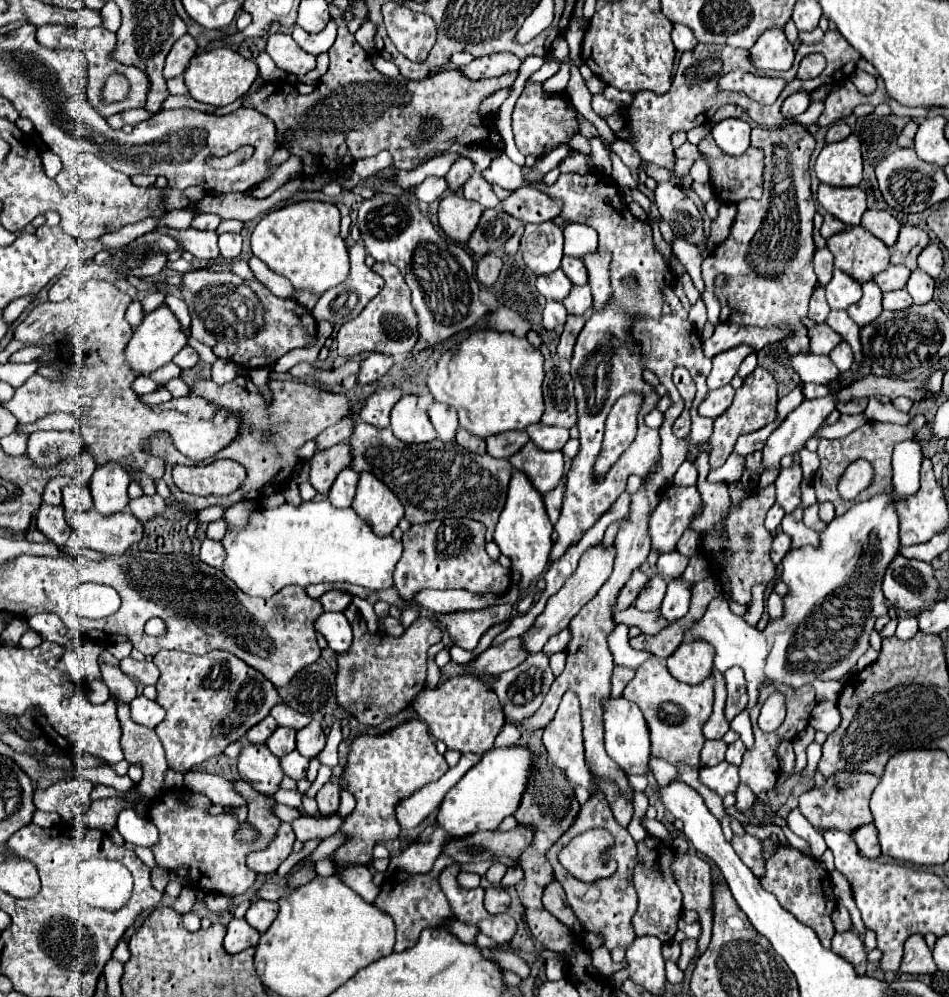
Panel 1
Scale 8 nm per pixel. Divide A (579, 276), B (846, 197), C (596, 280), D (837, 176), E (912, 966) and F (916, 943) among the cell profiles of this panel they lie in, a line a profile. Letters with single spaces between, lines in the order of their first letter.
A
B
C
D
E F

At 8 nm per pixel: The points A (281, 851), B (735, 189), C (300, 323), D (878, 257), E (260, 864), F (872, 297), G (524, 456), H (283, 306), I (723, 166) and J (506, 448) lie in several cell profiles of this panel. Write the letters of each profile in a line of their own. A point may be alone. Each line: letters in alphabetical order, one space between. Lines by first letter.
A E
B I
C H
D
F
G
J

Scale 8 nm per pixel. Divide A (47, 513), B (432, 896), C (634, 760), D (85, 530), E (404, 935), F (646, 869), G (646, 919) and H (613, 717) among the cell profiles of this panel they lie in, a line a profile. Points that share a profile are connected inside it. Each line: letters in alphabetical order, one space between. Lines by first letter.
A
B E
C H
D
F G

